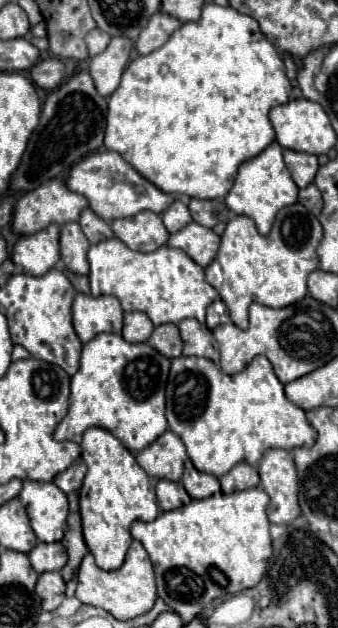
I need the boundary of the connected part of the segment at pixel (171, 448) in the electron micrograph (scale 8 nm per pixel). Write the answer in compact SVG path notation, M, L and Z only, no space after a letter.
M166 431L152 445L136 453L136 461L148 473L148 477L168 481L180 481L187 459L182 439L172 431Z

